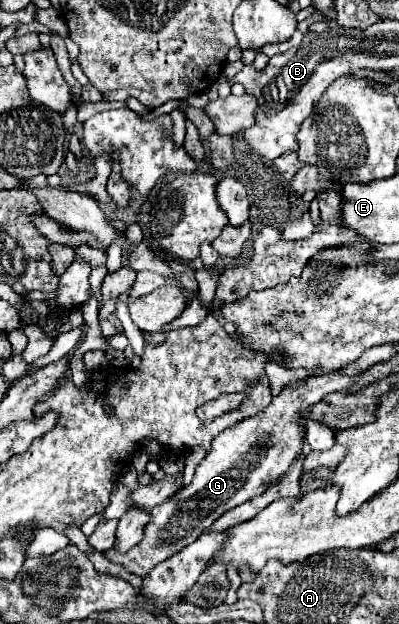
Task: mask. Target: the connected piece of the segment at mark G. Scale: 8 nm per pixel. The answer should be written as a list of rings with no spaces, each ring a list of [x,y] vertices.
[[[369,368],[355,376],[347,376],[343,372],[307,376],[299,380],[297,386],[285,386],[277,396],[273,396],[271,404],[265,410],[245,418],[235,428],[227,428],[211,442],[207,456],[195,470],[193,482],[183,488],[177,498],[165,500],[163,504],[159,504],[159,508],[151,510],[151,520],[145,528],[145,536],[135,548],[125,554],[111,548],[105,552],[105,556],[111,562],[123,564],[129,572],[141,578],[147,576],[147,572],[151,572],[151,568],[155,568],[159,562],[195,542],[201,532],[211,526],[223,512],[259,496],[273,478],[289,470],[291,462],[299,456],[299,450],[303,446],[303,430],[297,424],[301,418],[301,410],[309,408],[331,392],[359,390],[373,380],[375,374],[373,368]]]

